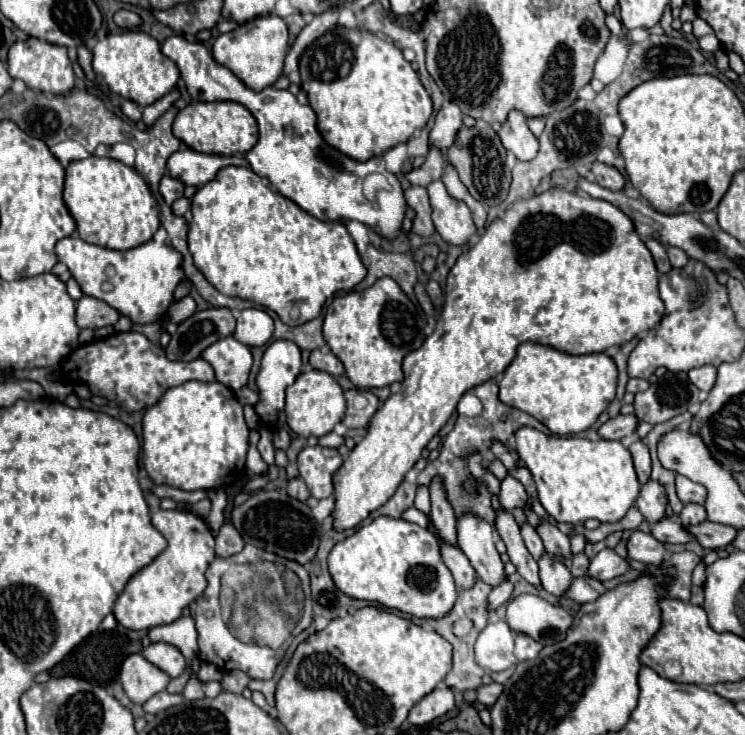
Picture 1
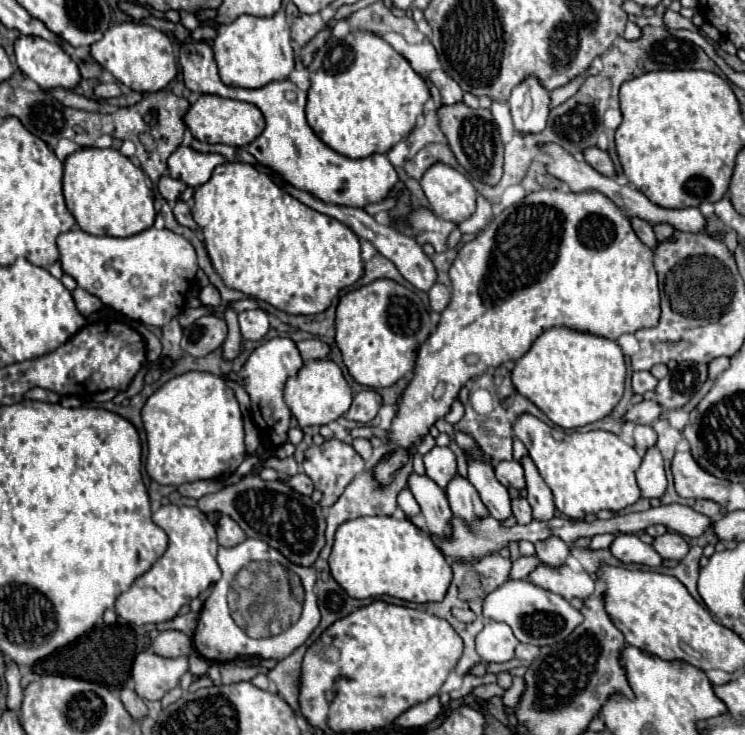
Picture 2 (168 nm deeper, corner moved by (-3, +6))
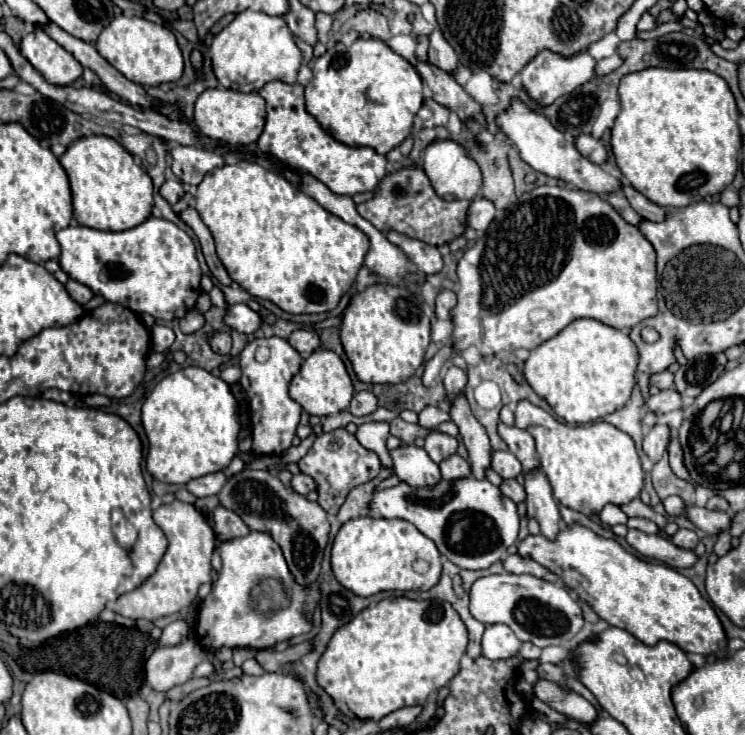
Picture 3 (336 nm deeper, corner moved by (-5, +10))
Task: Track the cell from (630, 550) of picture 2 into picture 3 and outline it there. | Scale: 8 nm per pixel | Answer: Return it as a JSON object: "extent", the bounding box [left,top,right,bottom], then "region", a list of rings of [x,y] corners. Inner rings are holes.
{"extent":[626,530,698,568],"region":[[[628,530],[626,542],[646,558],[656,558],[672,568],[690,568],[698,558],[692,550],[682,550],[658,534]]]}

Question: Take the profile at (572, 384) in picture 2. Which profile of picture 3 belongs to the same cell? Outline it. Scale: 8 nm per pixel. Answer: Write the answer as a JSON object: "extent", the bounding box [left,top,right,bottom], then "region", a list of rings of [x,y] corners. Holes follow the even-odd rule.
{"extent":[524,318,638,424],"region":[[[580,318],[530,352],[524,362],[524,378],[560,418],[570,424],[588,424],[628,402],[634,388],[636,364],[638,350],[624,330]]]}

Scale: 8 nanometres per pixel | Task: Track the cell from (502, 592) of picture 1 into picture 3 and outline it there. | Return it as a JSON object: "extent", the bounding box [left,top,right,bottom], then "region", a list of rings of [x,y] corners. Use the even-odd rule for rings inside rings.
{"extent":[518,524,728,658],"region":[[[578,524],[564,528],[554,542],[546,540],[542,534],[528,536],[518,544],[518,554],[524,558],[530,556],[538,564],[558,574],[560,580],[566,584],[566,588],[576,590],[578,596],[584,602],[588,602],[602,620],[606,620],[610,626],[620,626],[622,630],[628,630],[646,646],[654,646],[656,642],[666,640],[680,646],[684,652],[702,654],[706,658],[728,656],[728,638],[714,608],[700,596],[698,588],[692,582],[688,582],[684,574],[680,574],[678,570],[666,564],[640,560],[634,554],[626,552],[616,540],[606,540],[602,536],[596,536],[592,530]]]}

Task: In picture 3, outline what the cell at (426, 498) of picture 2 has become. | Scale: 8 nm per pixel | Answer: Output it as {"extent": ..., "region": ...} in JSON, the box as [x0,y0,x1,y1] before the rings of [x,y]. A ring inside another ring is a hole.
{"extent":[390,444,440,486],"region":[[[402,444],[390,452],[394,472],[408,486],[436,486],[440,482],[440,468],[430,460],[426,450],[414,444]]]}

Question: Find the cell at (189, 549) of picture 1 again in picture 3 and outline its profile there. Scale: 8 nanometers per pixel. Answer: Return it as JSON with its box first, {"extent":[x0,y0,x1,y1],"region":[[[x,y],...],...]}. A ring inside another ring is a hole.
{"extent":[116,500,216,620],"region":[[[174,500],[170,504],[162,504],[154,512],[154,522],[162,528],[162,532],[168,538],[168,550],[164,558],[160,560],[156,572],[144,580],[138,588],[132,592],[122,594],[116,600],[116,612],[120,616],[132,618],[132,620],[158,620],[162,616],[170,616],[180,612],[182,608],[188,608],[190,602],[196,598],[200,584],[212,582],[212,566],[210,558],[214,552],[216,536],[210,524],[204,520],[202,512],[186,502]]]}

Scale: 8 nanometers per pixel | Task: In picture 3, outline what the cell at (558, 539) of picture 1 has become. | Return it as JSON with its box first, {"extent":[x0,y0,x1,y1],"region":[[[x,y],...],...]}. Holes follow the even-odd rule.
{"extent":[498,424,540,474],"region":[[[500,424],[498,434],[508,444],[510,452],[522,462],[522,474],[528,474],[528,470],[536,470],[536,466],[540,466],[540,460],[536,456],[534,438],[526,430],[520,430],[516,426]]]}

